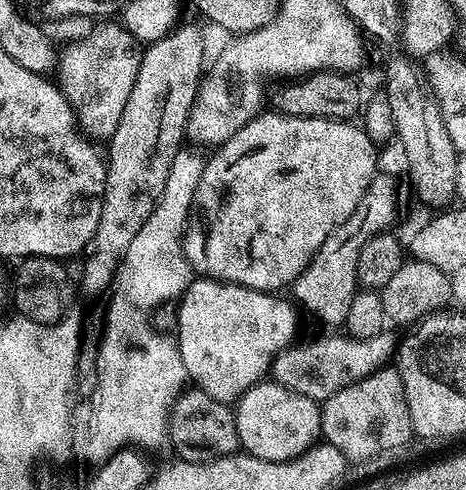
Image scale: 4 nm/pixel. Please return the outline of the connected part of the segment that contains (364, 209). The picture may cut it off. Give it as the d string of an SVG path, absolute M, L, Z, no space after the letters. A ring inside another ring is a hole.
M384 170L377 171L376 177L370 182L366 194L362 194L362 202L354 206L354 214L342 222L322 242L322 246L314 254L312 261L306 266L306 270L296 279L294 291L295 299L302 300L310 311L314 312L318 319L326 323L343 325L346 318L346 310L350 310L350 302L356 297L358 285L356 282L356 263L358 254L370 238L374 238L380 232L387 232L396 220L396 207L400 204L400 196L396 193L396 180L390 173Z

